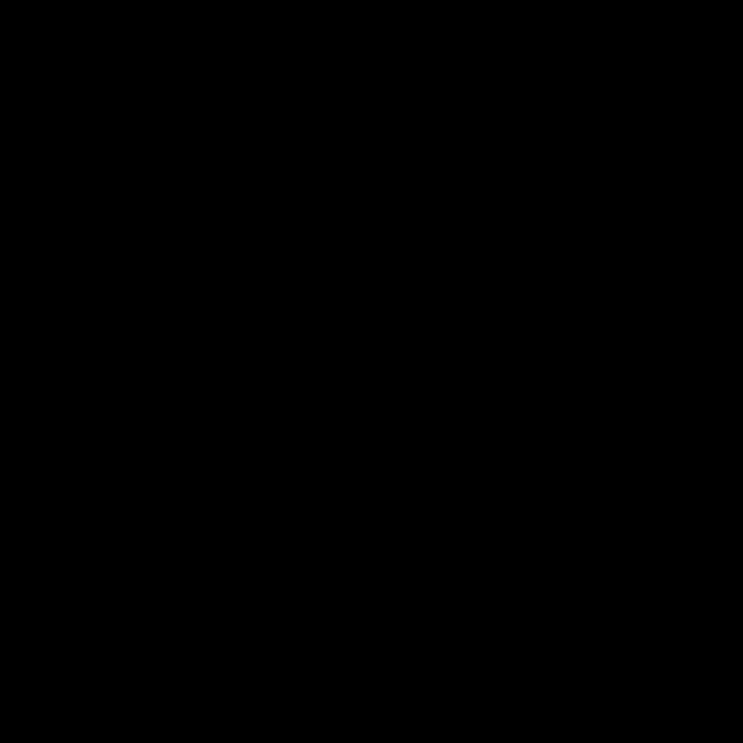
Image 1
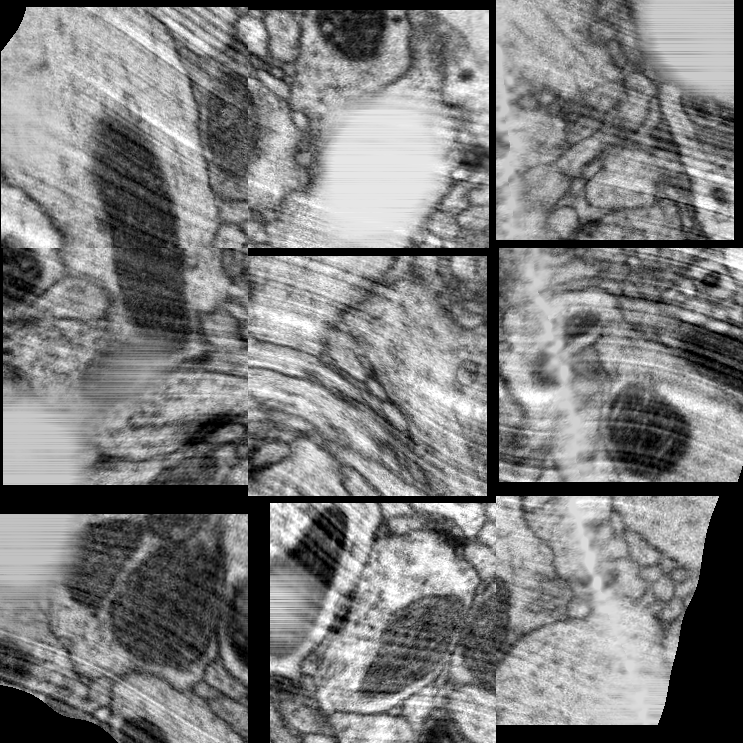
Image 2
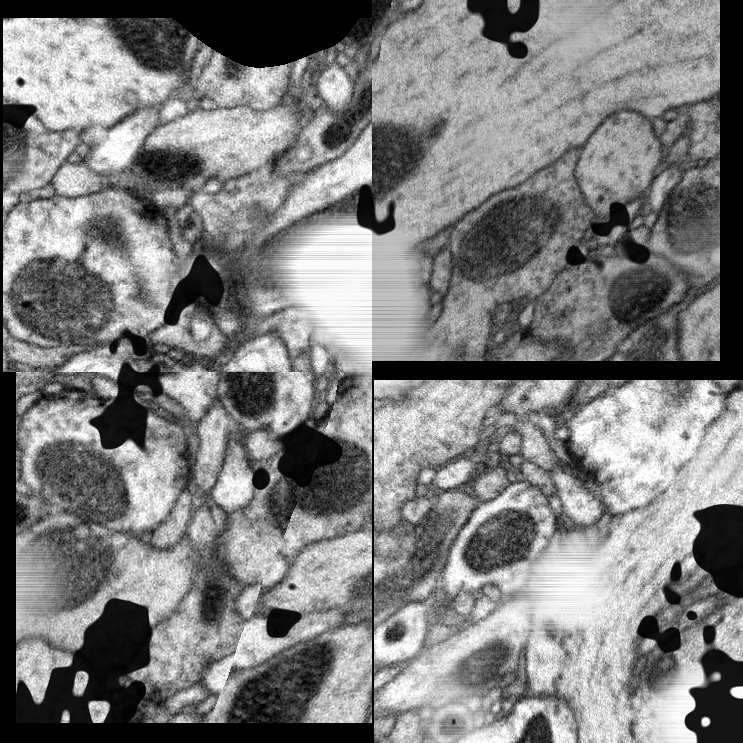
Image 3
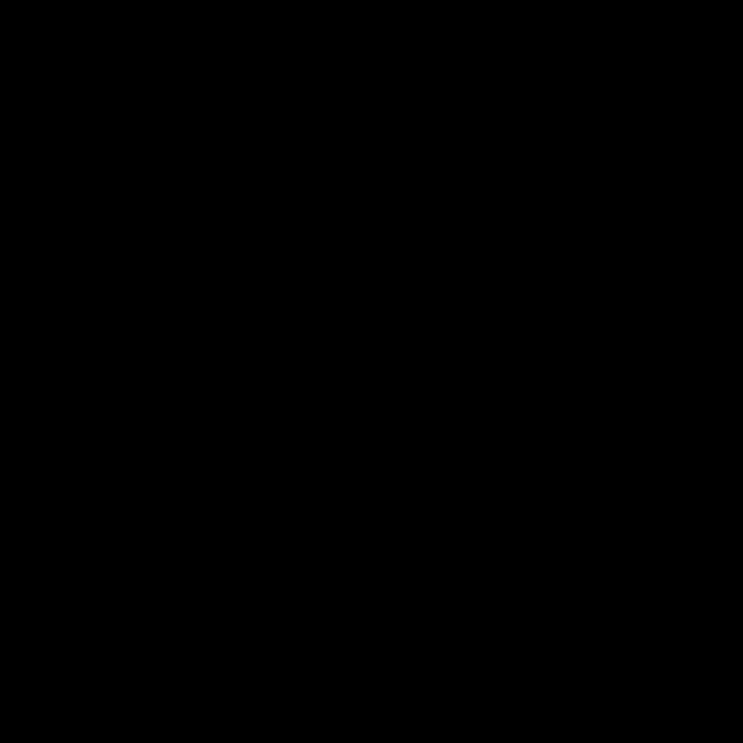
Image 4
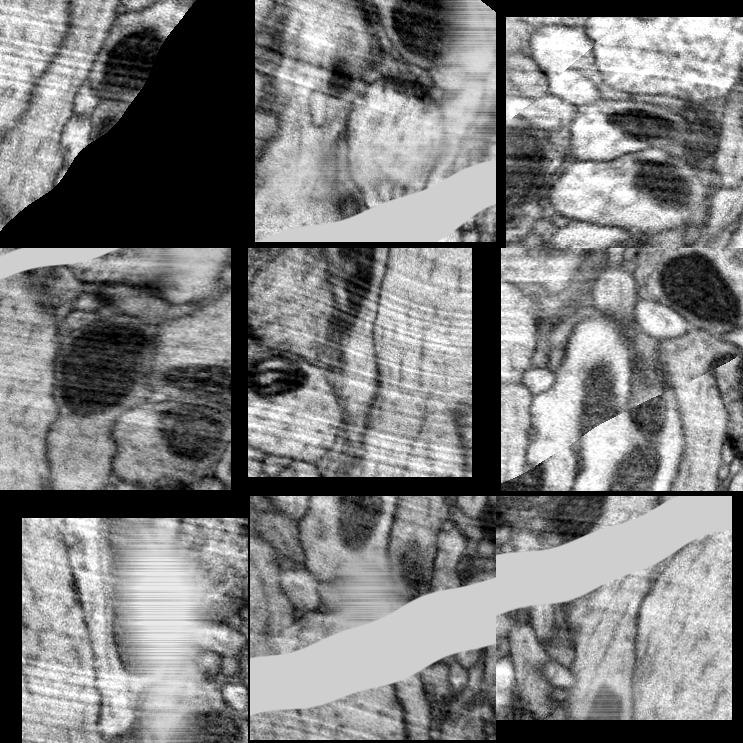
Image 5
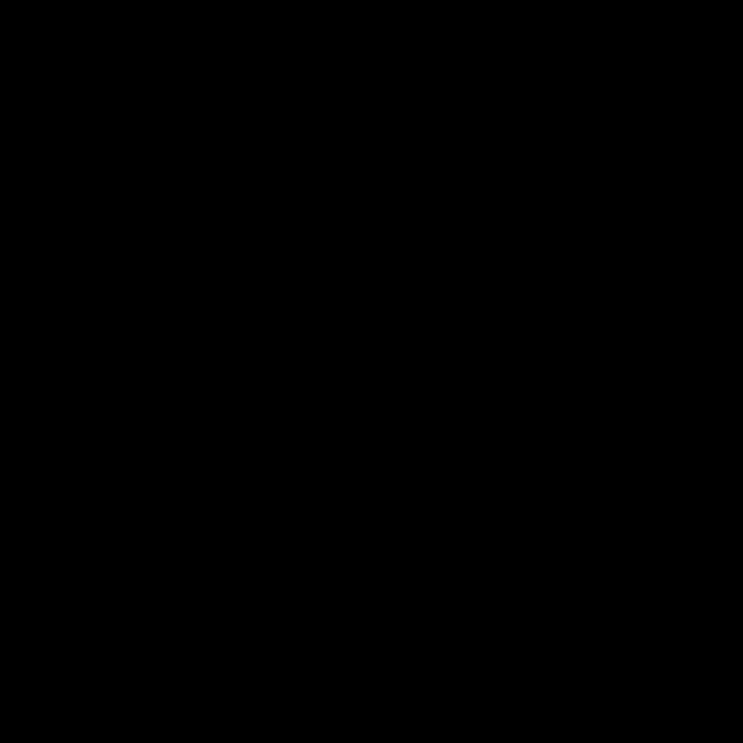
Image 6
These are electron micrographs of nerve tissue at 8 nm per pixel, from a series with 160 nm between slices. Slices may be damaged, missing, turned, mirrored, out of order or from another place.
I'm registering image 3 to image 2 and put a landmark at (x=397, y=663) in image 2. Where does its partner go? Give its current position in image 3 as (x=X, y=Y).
(x=58, y=459)

